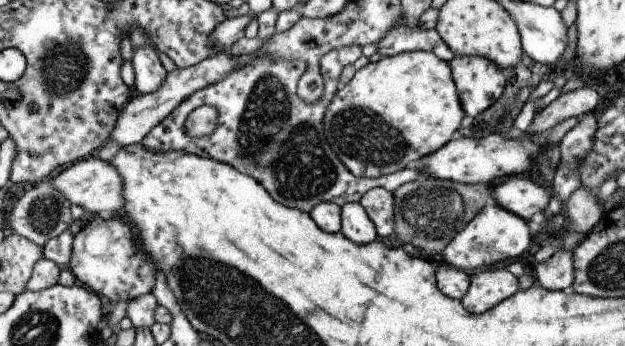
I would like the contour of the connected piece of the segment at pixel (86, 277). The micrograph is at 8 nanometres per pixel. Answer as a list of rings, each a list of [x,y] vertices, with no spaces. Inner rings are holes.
[[[95,215],[73,235],[66,268],[75,277],[76,283],[115,304],[151,292],[156,272],[148,255],[137,244],[129,223],[125,219],[103,215]]]

